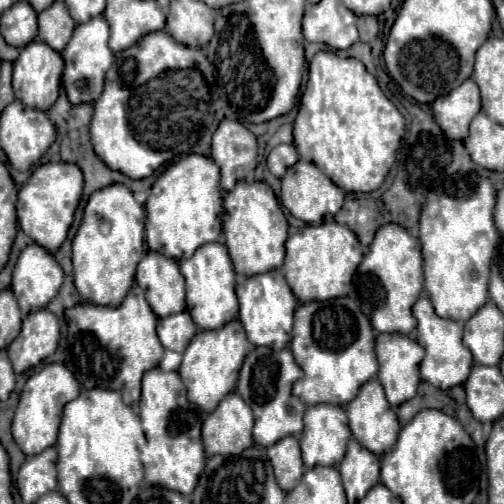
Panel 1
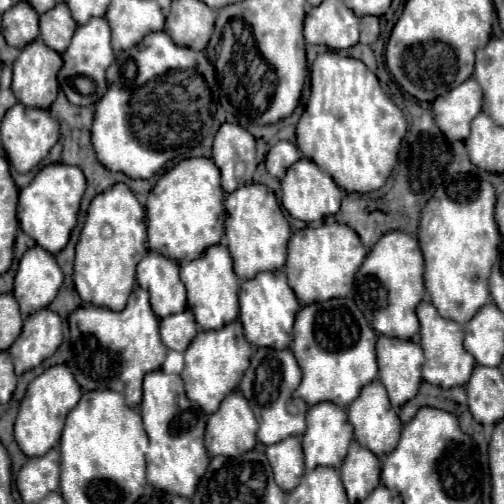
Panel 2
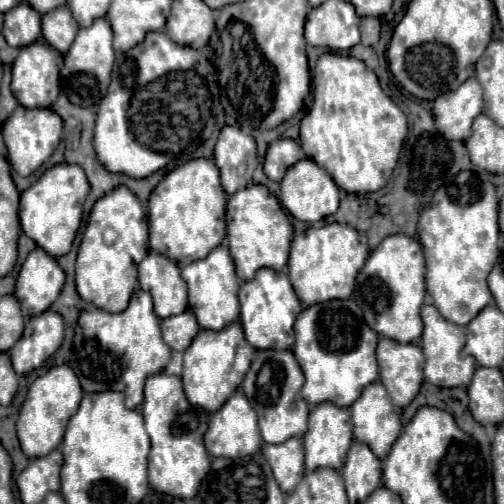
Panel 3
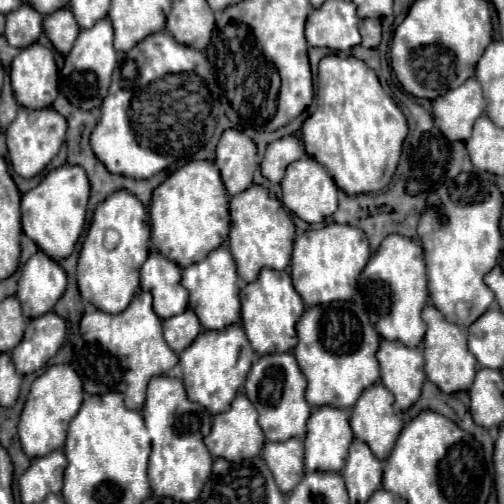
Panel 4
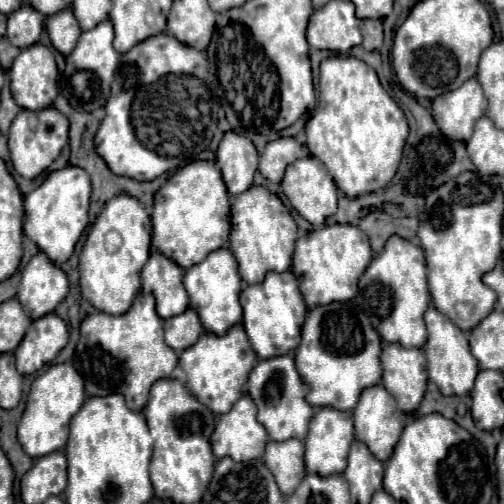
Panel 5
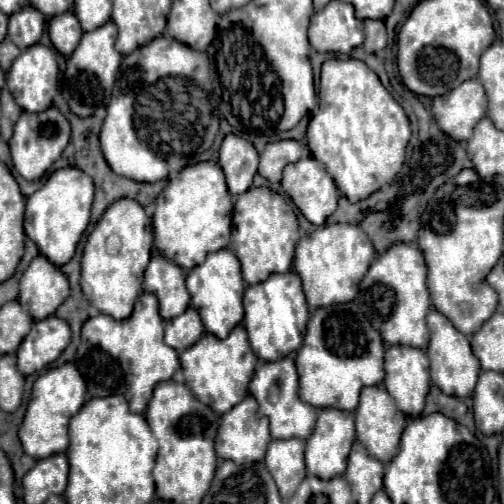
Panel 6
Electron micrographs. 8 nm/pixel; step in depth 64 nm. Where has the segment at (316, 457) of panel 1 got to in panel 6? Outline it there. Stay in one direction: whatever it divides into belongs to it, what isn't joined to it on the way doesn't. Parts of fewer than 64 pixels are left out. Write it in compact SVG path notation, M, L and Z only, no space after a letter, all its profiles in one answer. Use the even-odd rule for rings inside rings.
M336 408L320 410L320 416L316 420L316 430L306 440L306 468L308 468L308 474L320 476L322 480L342 476L344 468L348 464L348 452L352 448L354 438L356 438L356 432L354 432L354 414L352 412L340 412Z

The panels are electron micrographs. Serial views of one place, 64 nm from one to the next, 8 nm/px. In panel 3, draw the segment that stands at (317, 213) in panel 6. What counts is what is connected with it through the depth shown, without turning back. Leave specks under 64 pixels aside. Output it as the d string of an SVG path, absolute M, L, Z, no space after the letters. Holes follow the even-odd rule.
M304 158L304 160L298 160L296 164L292 164L292 168L288 168L288 172L282 180L282 196L280 196L282 206L294 218L298 218L302 222L318 222L318 220L324 220L326 216L334 214L338 210L338 196L340 196L340 190L334 184L332 176L310 158Z

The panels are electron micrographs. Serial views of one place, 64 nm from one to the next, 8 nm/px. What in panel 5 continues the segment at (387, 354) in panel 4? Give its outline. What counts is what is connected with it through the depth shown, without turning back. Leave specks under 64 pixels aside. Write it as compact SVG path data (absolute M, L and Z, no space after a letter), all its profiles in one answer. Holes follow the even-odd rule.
M384 344L382 368L384 388L396 396L398 408L402 412L418 410L428 382L424 350L404 348L400 344Z

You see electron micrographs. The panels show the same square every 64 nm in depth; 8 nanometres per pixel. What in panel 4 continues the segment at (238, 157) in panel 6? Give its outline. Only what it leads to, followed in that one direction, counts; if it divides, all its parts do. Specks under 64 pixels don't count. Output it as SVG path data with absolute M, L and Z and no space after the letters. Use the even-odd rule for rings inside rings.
M224 130L216 146L216 166L220 168L224 186L230 196L244 192L252 186L252 174L258 166L256 144L244 132ZM250 160L250 168L248 168Z

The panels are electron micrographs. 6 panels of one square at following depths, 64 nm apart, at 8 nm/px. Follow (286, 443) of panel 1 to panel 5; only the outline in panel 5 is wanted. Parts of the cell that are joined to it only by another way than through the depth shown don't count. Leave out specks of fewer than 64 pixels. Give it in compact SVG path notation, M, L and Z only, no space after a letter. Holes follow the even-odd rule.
M296 438L284 440L284 442L270 440L266 444L264 462L268 464L268 470L274 474L280 492L288 498L306 474L306 470L304 470L304 442L296 440Z

